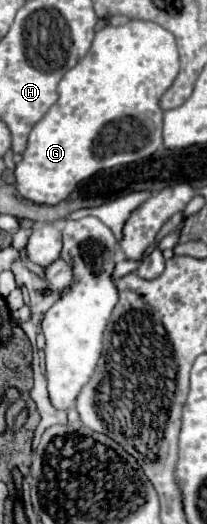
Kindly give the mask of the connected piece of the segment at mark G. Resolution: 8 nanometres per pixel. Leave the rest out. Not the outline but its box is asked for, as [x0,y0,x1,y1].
[16,19,178,205]

